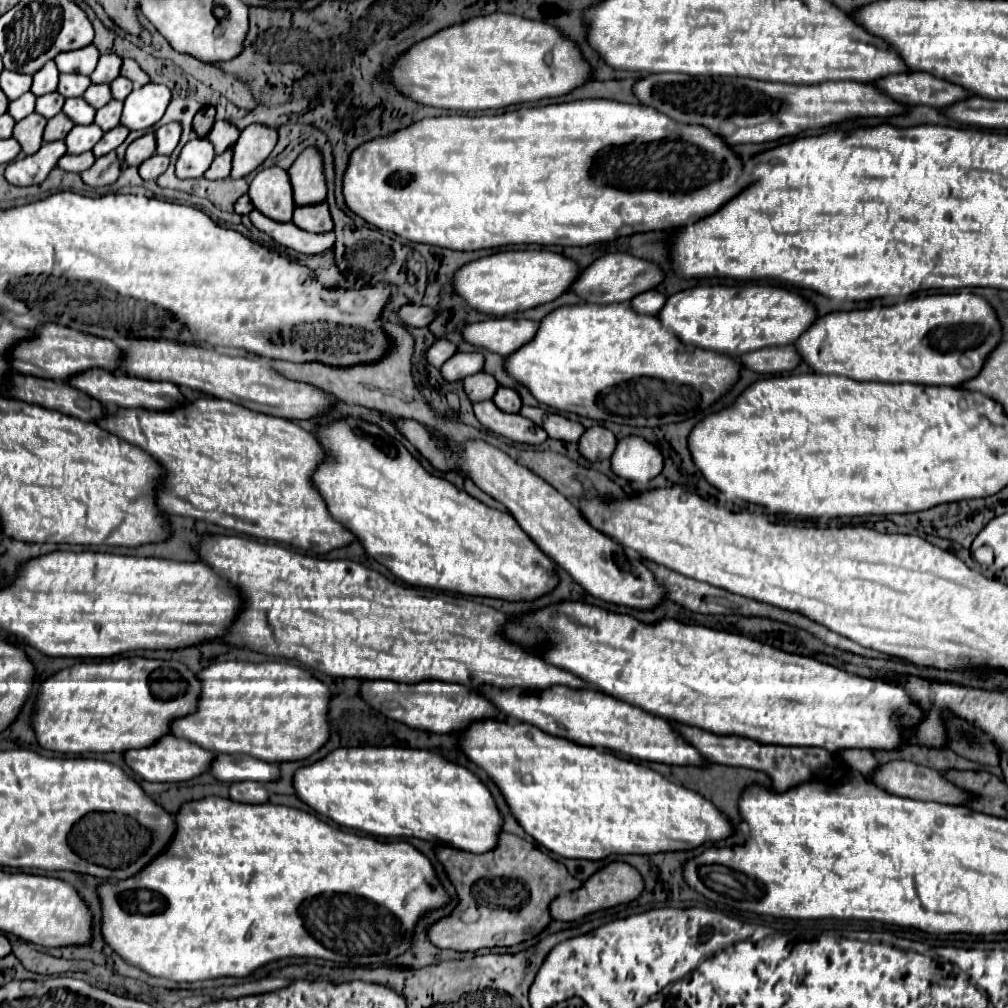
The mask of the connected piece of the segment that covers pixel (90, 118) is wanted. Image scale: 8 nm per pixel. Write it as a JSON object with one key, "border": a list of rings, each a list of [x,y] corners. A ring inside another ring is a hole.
{"border":[[[70,97],[70,99],[66,99],[66,103],[64,103],[64,113],[66,113],[74,123],[90,125],[90,123],[94,123],[96,109],[94,109],[92,105],[88,105],[82,97]]]}

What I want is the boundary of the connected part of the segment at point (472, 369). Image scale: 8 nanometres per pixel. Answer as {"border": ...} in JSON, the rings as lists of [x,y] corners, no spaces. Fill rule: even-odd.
{"border":[[[456,353],[442,365],[442,377],[446,381],[456,381],[482,371],[482,367],[484,367],[482,353]]]}

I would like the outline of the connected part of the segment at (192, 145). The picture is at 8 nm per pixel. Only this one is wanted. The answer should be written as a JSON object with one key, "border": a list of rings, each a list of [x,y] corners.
{"border":[[[196,137],[184,145],[176,163],[176,175],[180,179],[202,177],[212,165],[214,157],[214,145],[206,137]]]}

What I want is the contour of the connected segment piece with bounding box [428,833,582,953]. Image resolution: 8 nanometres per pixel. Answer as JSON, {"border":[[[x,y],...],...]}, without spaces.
{"border":[[[502,833],[498,847],[482,855],[454,847],[438,847],[436,855],[446,867],[458,897],[478,903],[480,907],[476,923],[464,923],[462,919],[460,923],[450,923],[450,919],[444,919],[430,927],[430,941],[440,949],[466,953],[492,947],[512,947],[528,941],[542,933],[552,921],[548,905],[556,897],[582,887],[582,881],[570,877],[564,863],[542,853],[534,843],[510,833]]]}

